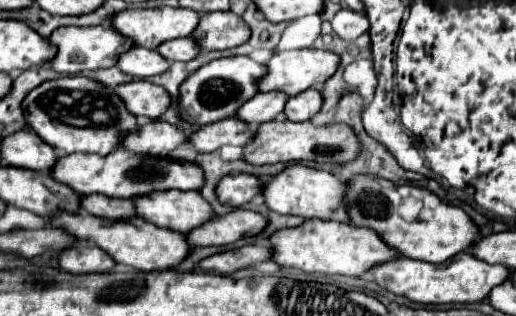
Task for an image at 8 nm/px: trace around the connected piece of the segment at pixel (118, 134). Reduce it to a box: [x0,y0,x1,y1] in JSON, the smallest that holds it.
[22,76,138,156]

